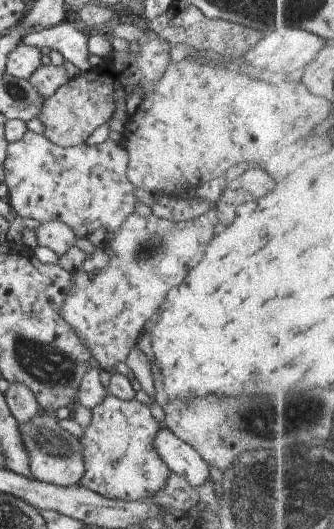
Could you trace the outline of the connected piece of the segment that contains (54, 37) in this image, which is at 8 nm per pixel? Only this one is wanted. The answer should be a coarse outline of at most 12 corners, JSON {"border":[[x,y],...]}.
{"border":[[68,22],[29,30],[16,46],[57,50],[82,74],[87,36]]}

